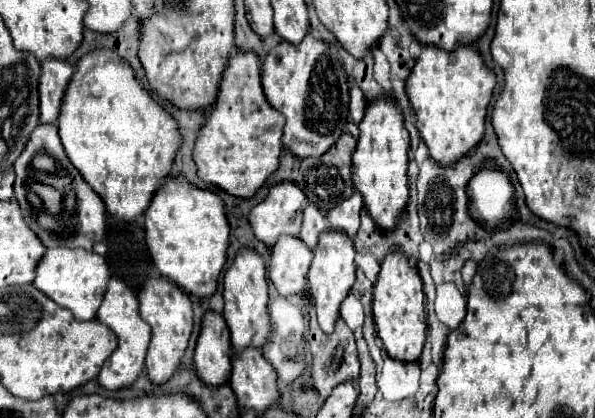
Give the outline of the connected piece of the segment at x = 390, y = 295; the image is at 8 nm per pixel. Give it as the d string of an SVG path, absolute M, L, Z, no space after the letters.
M393 252L381 264L379 278L373 290L373 318L377 326L377 336L383 342L385 352L399 362L419 362L425 332L427 332L427 316L425 316L425 294L419 272L409 266L407 258L401 252Z

